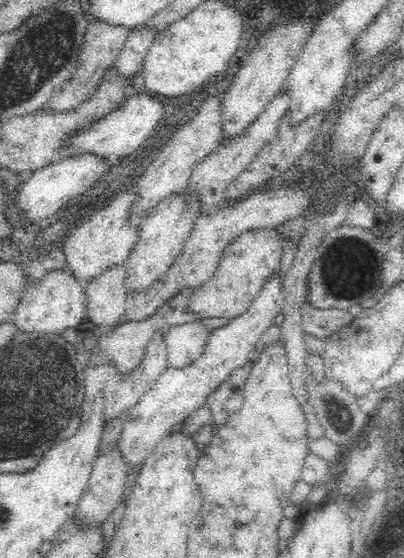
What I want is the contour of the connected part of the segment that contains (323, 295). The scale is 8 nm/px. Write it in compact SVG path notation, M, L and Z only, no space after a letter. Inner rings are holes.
M357 225L336 226L320 237L319 246L307 273L308 301L319 309L348 310L382 291L382 231ZM378 289L378 291L374 291Z

